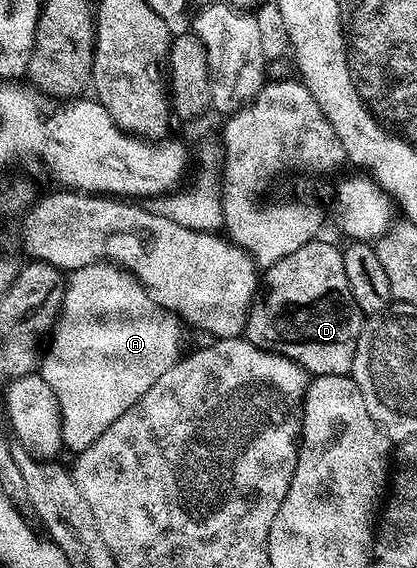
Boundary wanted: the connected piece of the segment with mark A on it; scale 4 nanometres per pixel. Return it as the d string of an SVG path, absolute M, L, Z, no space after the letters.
M106 262L76 268L66 277L67 293L63 299L63 311L49 337L49 347L41 361L41 374L45 382L57 394L61 414L61 434L64 449L71 454L84 452L125 410L129 410L181 359L179 338L181 321L169 310L165 310L139 284L129 272Z

